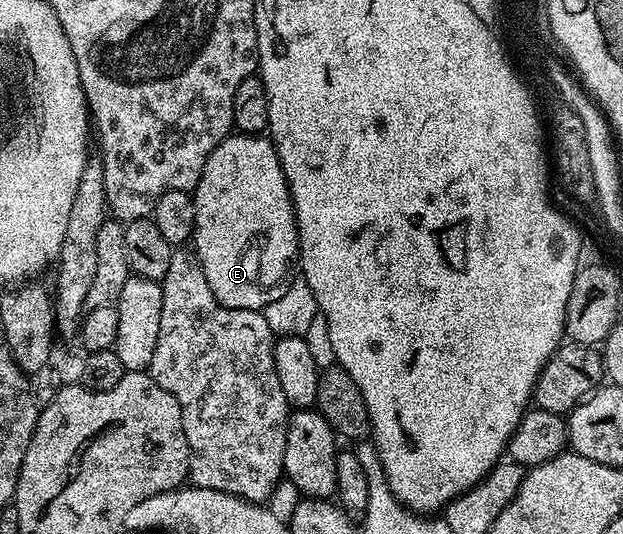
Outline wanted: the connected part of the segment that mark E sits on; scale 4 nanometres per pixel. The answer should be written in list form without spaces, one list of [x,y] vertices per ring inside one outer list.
[[[230,134],[222,143],[214,146],[210,158],[206,158],[206,166],[202,166],[202,174],[198,178],[198,182],[192,192],[192,201],[194,202],[194,230],[192,231],[190,244],[197,258],[200,259],[202,274],[206,274],[206,282],[210,286],[210,290],[218,303],[227,308],[241,308],[242,310],[259,312],[263,310],[268,303],[274,302],[276,298],[280,298],[282,294],[286,293],[287,287],[290,286],[293,280],[294,269],[298,264],[300,243],[298,242],[296,215],[294,214],[294,206],[292,205],[292,195],[286,182],[286,174],[280,165],[276,147],[272,145],[272,141],[267,135]]]

